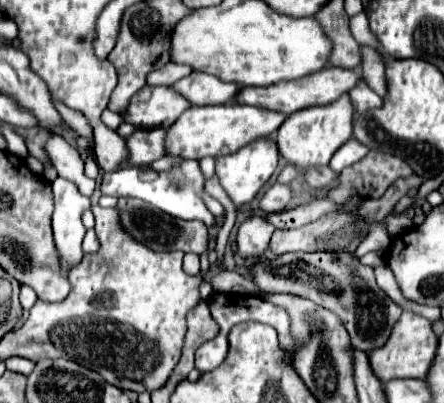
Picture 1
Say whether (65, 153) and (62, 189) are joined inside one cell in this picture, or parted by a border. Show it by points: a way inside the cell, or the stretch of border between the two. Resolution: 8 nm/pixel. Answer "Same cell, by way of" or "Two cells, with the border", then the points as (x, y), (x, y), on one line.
Two cells, with the border (58, 177), (66, 178), (67, 180), (74, 182), (77, 185), (77, 188), (79, 189), (79, 192), (81, 194), (86, 195), (86, 197), (90, 197)

